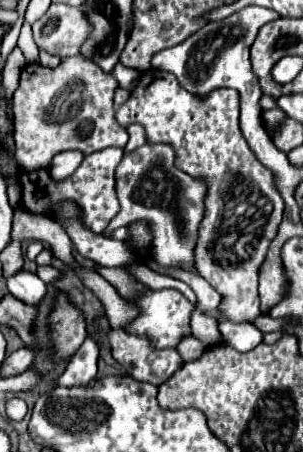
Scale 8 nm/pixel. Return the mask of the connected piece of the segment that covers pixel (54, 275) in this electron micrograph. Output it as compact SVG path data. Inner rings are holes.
M38 266L37 275L46 284L54 284L62 278L62 273L52 266Z

